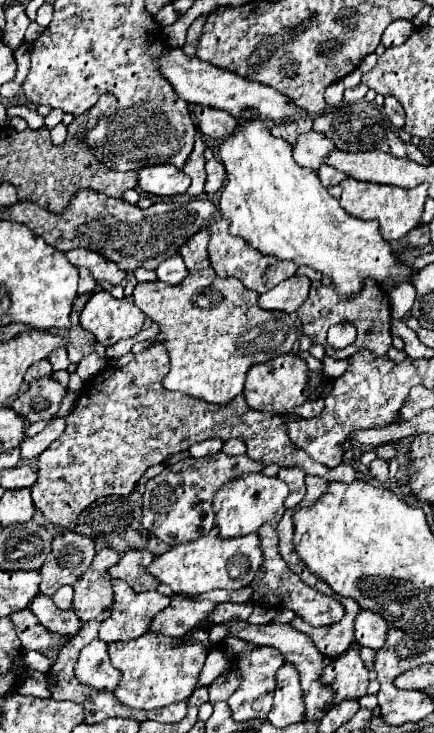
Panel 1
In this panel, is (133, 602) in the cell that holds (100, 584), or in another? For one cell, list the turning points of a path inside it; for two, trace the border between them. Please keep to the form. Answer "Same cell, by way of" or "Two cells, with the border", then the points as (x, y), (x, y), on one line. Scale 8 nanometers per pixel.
Two cells, with the border (101, 622), (106, 621), (111, 616), (112, 613), (112, 606), (114, 605), (114, 593), (111, 583), (112, 580)

